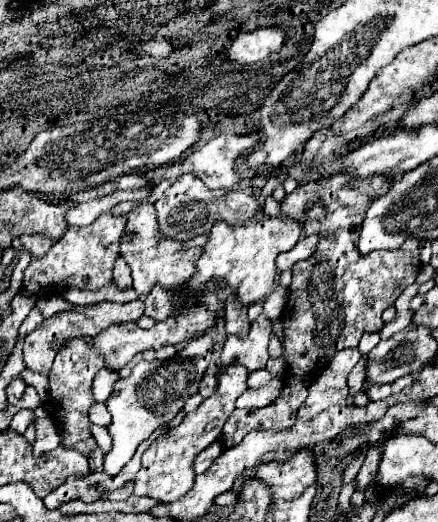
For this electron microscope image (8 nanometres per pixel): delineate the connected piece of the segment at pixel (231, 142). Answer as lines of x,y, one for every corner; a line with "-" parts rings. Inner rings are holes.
218,135
214,139
210,139
204,147
196,149
194,153
190,153
186,159
182,162
174,163
172,165
166,166
164,168
158,167
155,168
158,171
148,171
145,173
145,176
150,179
149,185
147,188
153,188
158,185
162,180
176,178
184,173
191,173
200,177
204,181
206,187
210,189
232,189
238,181
240,181
240,175
236,173
234,169
234,159
240,157
244,151
248,151
250,147
254,147
258,143
260,137
246,137
246,135

